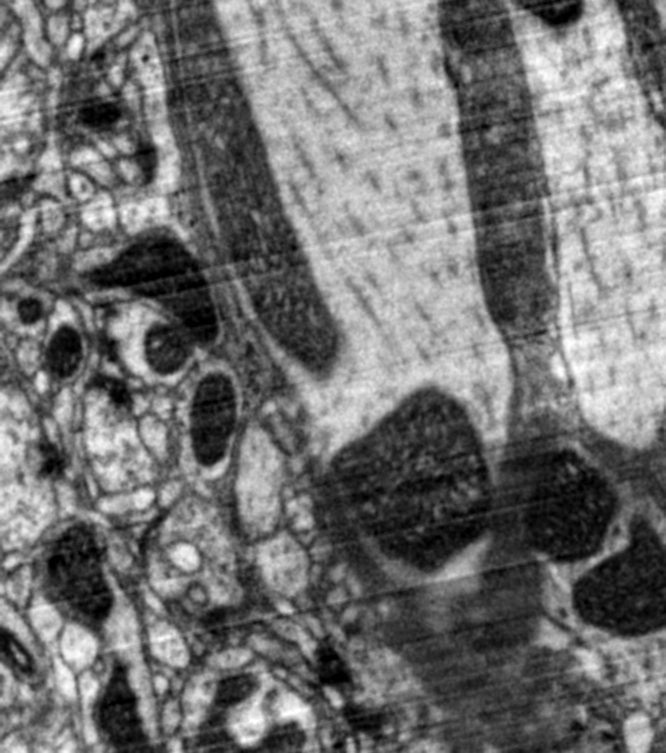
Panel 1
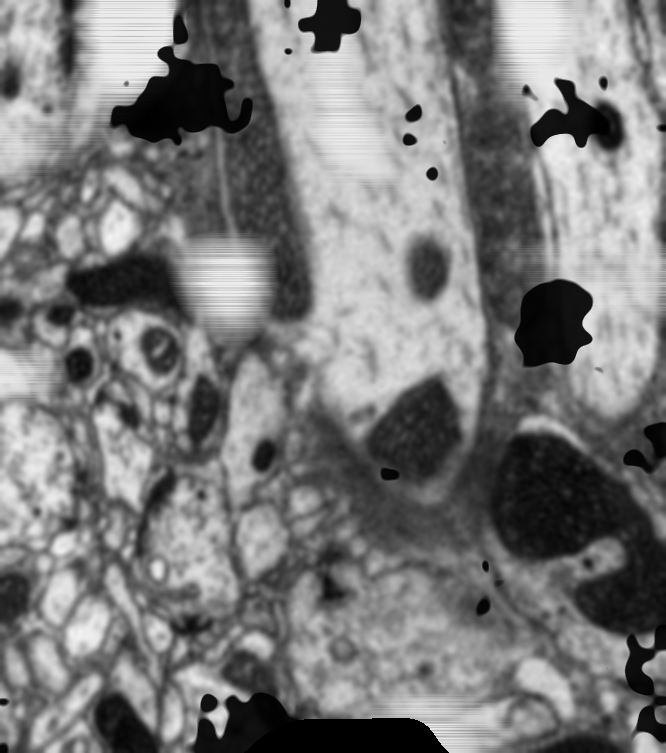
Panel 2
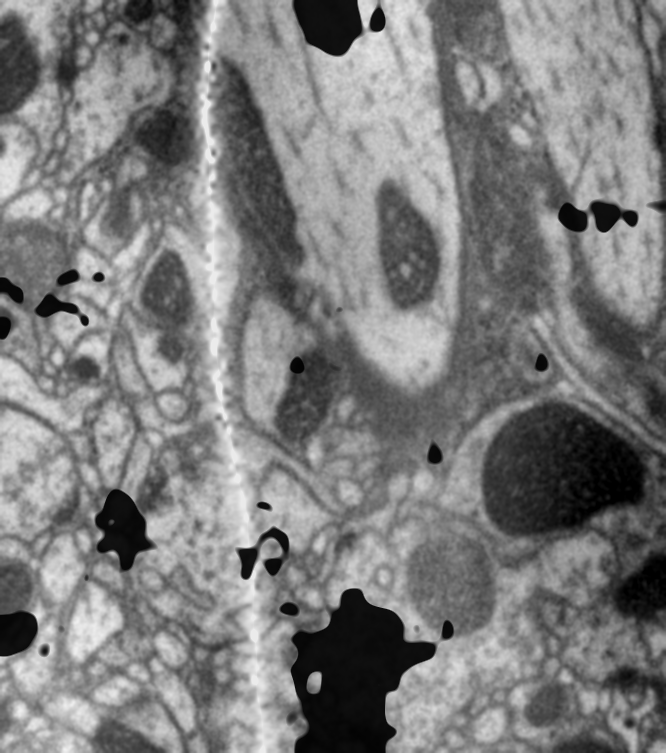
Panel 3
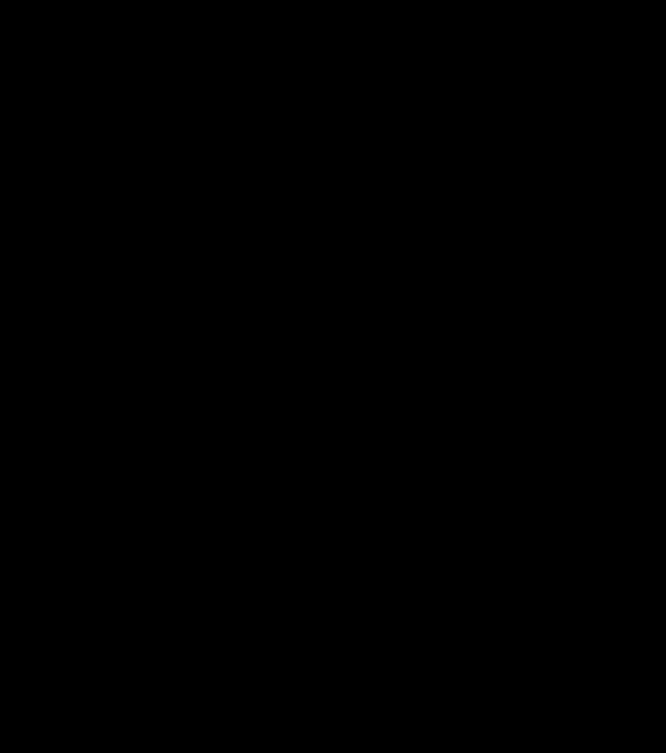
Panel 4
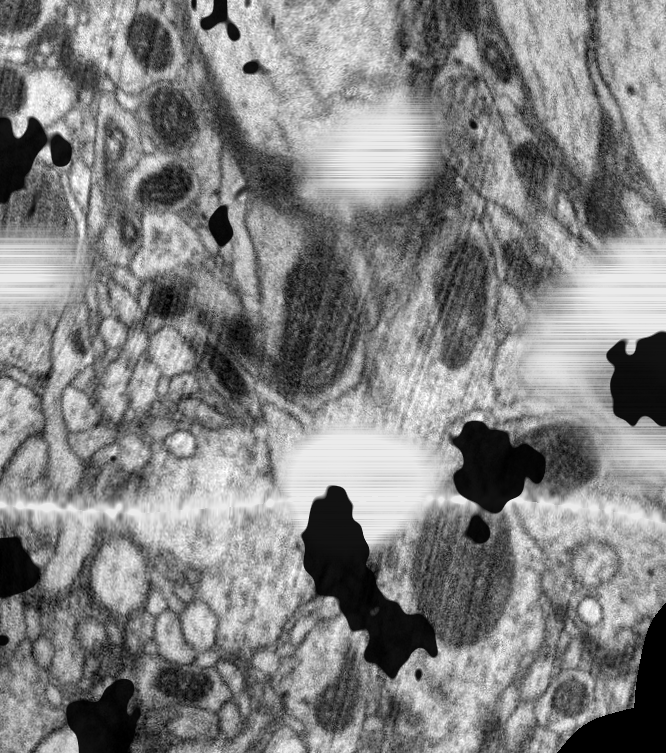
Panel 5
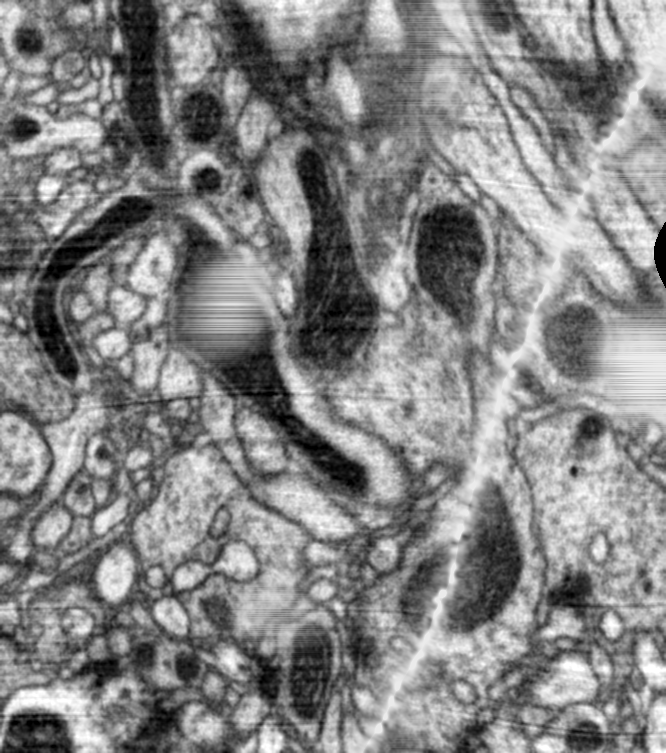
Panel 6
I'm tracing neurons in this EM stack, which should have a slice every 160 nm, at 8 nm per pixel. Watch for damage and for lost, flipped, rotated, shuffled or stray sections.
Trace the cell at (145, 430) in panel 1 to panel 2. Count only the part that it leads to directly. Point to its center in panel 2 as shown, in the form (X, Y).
(142, 399)

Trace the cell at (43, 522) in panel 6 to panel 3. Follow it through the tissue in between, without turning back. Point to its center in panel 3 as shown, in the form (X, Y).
(63, 567)

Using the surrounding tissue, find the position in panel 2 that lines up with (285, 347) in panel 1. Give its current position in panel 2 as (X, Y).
(267, 351)

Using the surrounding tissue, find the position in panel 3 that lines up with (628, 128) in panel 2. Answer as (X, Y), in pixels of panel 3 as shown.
(629, 109)

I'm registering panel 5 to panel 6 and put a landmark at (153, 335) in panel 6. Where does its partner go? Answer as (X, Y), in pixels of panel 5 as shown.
(159, 319)

